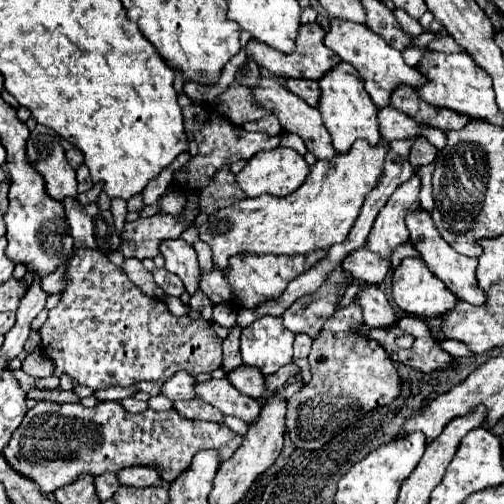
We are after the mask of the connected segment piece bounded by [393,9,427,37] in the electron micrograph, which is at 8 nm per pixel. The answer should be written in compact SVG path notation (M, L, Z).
M395 9L393 11L395 13L395 17L397 17L397 21L401 23L401 27L403 27L403 31L405 33L409 33L411 37L419 37L421 33L425 33L427 29L423 29L421 27L421 23L417 21L417 19L413 19L413 17L409 17L409 15L405 15L401 9Z

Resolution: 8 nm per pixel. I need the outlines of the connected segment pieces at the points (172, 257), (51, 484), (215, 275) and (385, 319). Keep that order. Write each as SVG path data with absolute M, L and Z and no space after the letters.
M171 239L161 243L161 255L165 257L165 269L175 273L189 295L199 291L199 263L195 249L183 239Z
M39 401L33 409L27 411L23 423L13 433L9 445L3 449L3 457L7 459L7 463L19 475L33 479L39 485L41 493L45 493L45 495L73 483L81 475L99 477L107 471L117 473L119 469L135 467L135 465L155 467L165 483L173 483L183 471L189 469L195 453L199 453L203 449L215 449L219 453L221 463L223 463L241 447L241 441L243 441L227 425L219 425L219 423L211 423L211 421L191 421L191 419L181 417L175 409L163 411L163 413L153 411L153 409L147 409L143 413L127 413L119 401L105 401L105 403L89 409L89 417L79 417L77 415L79 411L77 409L73 411L73 407L77 407L77 405L81 405L81 403L71 405L71 417L63 417L59 413L57 403Z
M211 271L211 273L201 275L201 291L209 297L213 307L219 303L227 303L227 301L235 299L231 285L227 283L227 279L223 277L221 271Z
M363 285L359 299L361 299L361 307L363 307L363 319L369 329L373 329L373 327L389 329L389 327L393 327L393 323L397 323L399 317L393 313L393 307L389 305L387 297L383 295L383 291L379 287Z

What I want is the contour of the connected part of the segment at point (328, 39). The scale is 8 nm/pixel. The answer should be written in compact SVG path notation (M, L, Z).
M333 21L327 35L325 35L325 45L335 51L343 61L347 61L349 65L353 65L359 75L365 81L365 91L369 93L369 97L373 99L373 103L383 109L389 105L391 93L401 87L401 85L409 85L413 89L419 89L427 83L427 77L419 73L419 69L409 67L403 63L403 57L399 51L393 51L379 35L375 35L369 27L365 25L357 25L351 21Z

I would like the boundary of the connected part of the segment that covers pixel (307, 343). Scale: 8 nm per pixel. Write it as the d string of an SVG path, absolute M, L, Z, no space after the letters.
M295 335L295 355L293 359L303 359L311 351L311 339L307 335Z

